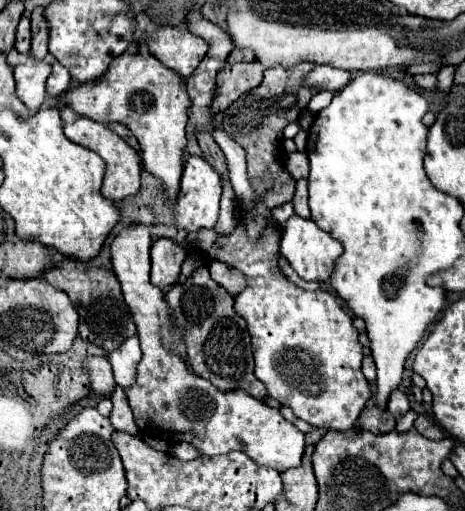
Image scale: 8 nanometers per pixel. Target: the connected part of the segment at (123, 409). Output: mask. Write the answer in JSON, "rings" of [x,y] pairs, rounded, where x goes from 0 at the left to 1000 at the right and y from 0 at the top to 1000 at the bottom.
{"rings":[[[249,755],[237,781],[243,800],[234,820],[245,840],[280,851],[297,851],[301,843],[288,826],[286,806],[275,791],[267,761]]]}

